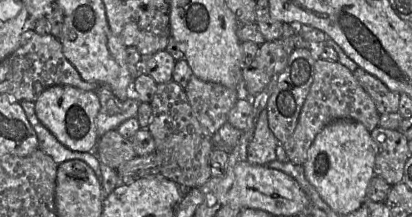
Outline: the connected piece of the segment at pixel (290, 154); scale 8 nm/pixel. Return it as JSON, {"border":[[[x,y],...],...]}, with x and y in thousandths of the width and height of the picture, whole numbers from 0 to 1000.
{"border":[[[774,263],[765,281],[762,369],[731,502],[718,590],[701,641],[684,664],[699,737],[735,760],[769,618],[803,562],[828,548],[871,562],[900,613],[920,581],[922,525],[903,452],[862,364],[857,332],[823,281],[808,286]]]}

